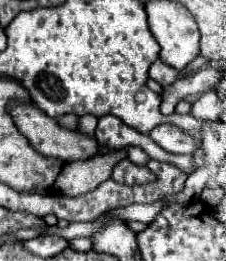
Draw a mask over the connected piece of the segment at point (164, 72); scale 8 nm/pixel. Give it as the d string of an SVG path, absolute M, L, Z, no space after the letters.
M160 59L154 61L152 67L150 67L150 77L152 77L154 81L158 81L162 87L168 87L168 85L176 83L176 81L178 81L178 75L180 75L180 73L178 73L174 67L164 65Z

